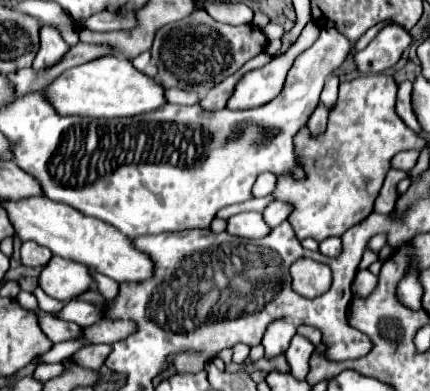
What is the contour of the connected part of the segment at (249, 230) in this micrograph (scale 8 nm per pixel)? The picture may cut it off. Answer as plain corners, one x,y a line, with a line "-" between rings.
243,212
227,220
227,232
241,238
263,238
271,232
259,212

